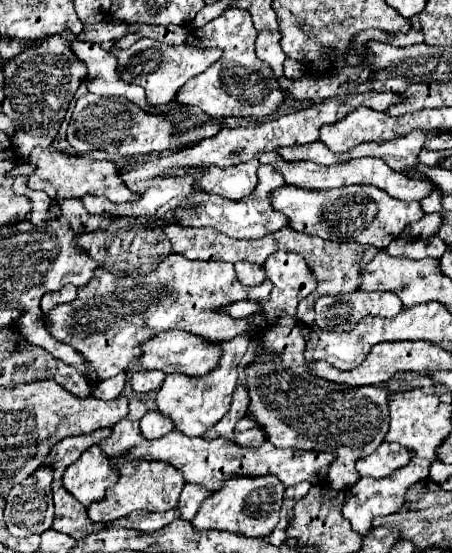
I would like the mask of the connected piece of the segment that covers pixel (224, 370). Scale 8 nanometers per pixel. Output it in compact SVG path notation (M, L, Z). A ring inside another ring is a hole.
M235 337L221 345L223 345L223 357L221 357L219 369L213 369L209 375L205 375L205 377L167 375L165 377L165 381L157 393L159 411L147 411L141 419L141 431L145 433L145 437L163 437L173 427L177 427L185 435L203 435L209 427L213 427L217 421L221 421L221 417L229 409L231 393L237 387L237 365L239 365L243 353L247 351L249 339Z

